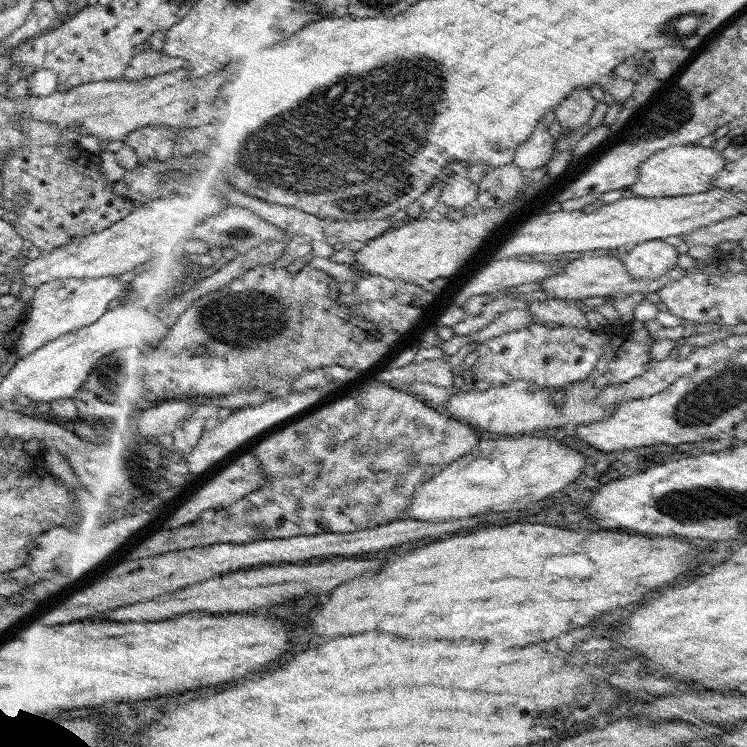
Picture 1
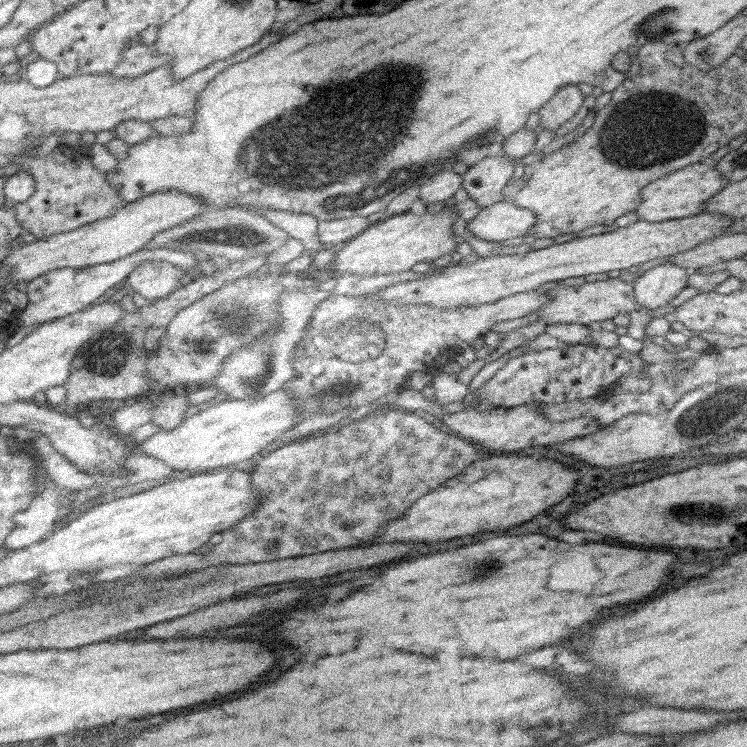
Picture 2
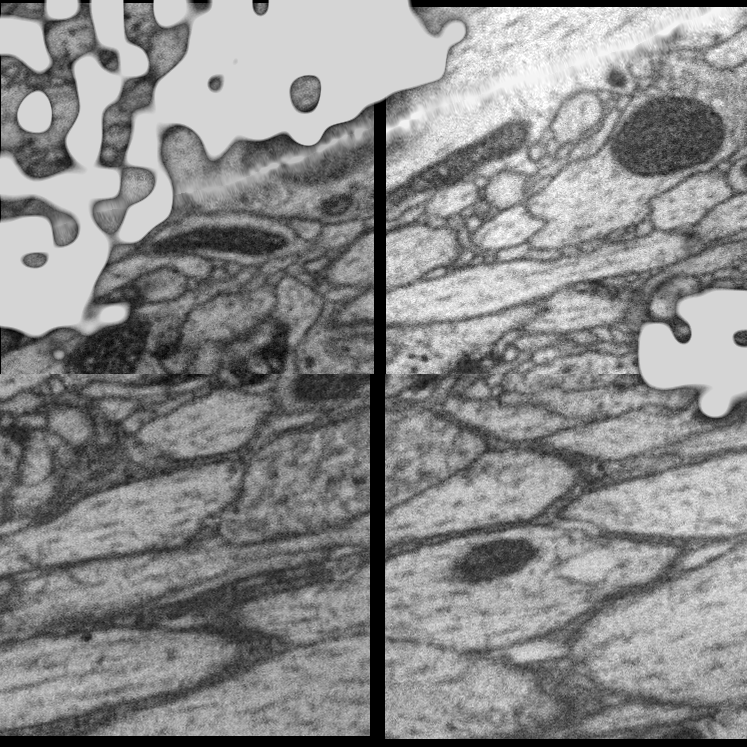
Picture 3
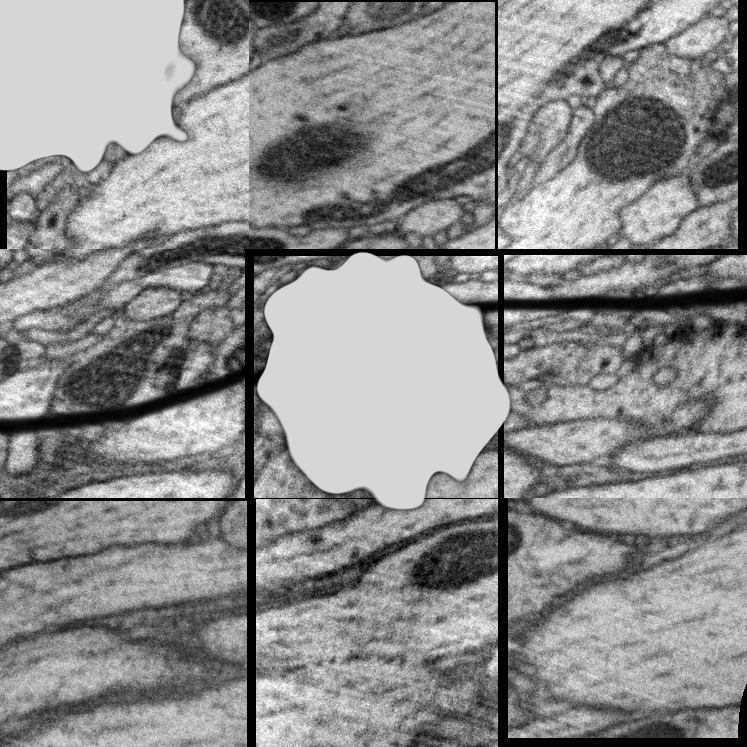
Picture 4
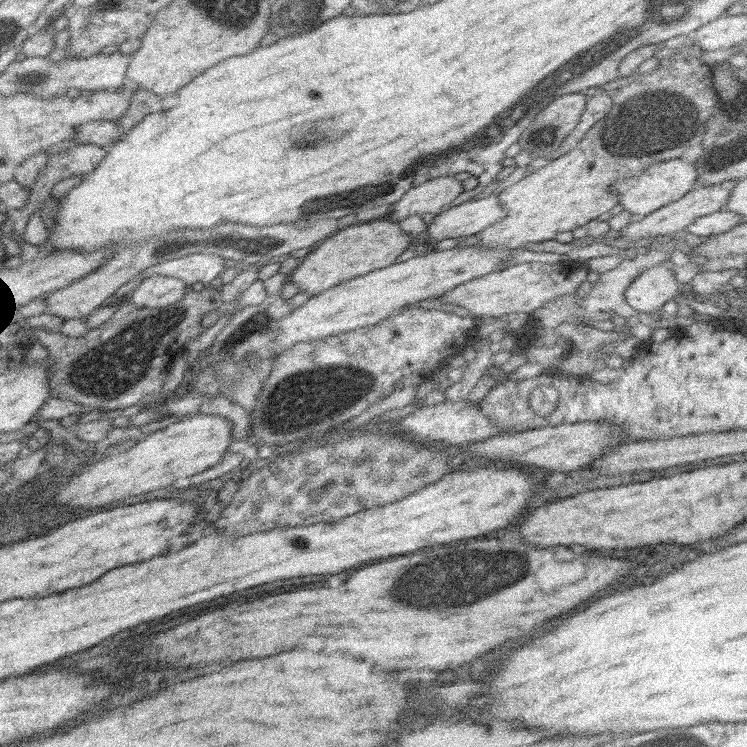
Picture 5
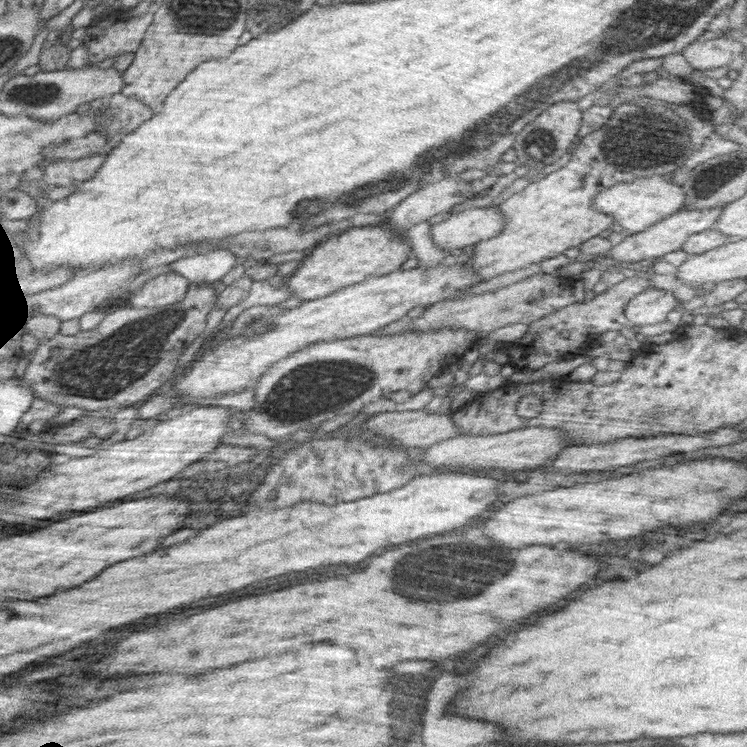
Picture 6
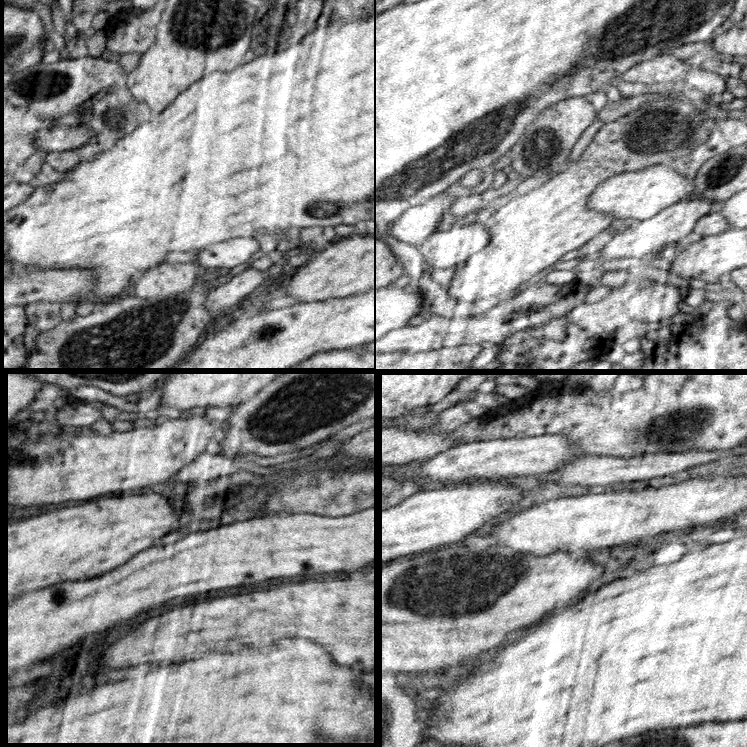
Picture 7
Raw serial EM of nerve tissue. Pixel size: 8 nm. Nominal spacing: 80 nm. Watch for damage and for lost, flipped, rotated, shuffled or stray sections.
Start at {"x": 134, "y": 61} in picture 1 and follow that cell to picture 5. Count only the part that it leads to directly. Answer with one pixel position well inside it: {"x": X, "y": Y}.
{"x": 37, "y": 76}

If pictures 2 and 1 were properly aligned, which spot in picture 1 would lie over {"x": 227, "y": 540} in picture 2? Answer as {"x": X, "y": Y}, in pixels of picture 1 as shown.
{"x": 214, "y": 518}

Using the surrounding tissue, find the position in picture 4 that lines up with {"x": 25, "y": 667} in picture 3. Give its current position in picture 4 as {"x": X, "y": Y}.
{"x": 20, "y": 660}

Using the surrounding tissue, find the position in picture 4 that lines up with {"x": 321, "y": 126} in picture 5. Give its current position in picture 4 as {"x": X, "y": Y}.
{"x": 312, "y": 146}

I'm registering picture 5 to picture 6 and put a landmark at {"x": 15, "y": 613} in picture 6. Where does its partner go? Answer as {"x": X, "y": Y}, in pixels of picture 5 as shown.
{"x": 24, "y": 615}

